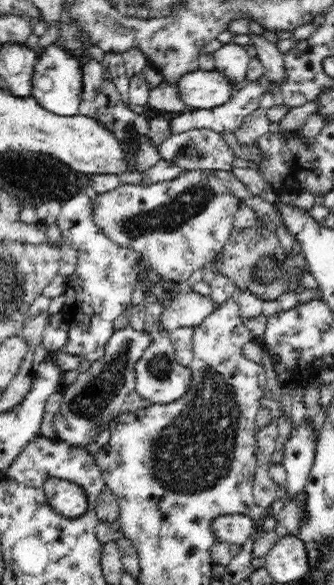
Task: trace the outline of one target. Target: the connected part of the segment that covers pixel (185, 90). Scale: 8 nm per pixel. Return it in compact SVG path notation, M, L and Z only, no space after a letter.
M198 70L182 75L176 86L189 109L211 109L225 105L241 87L217 70Z

